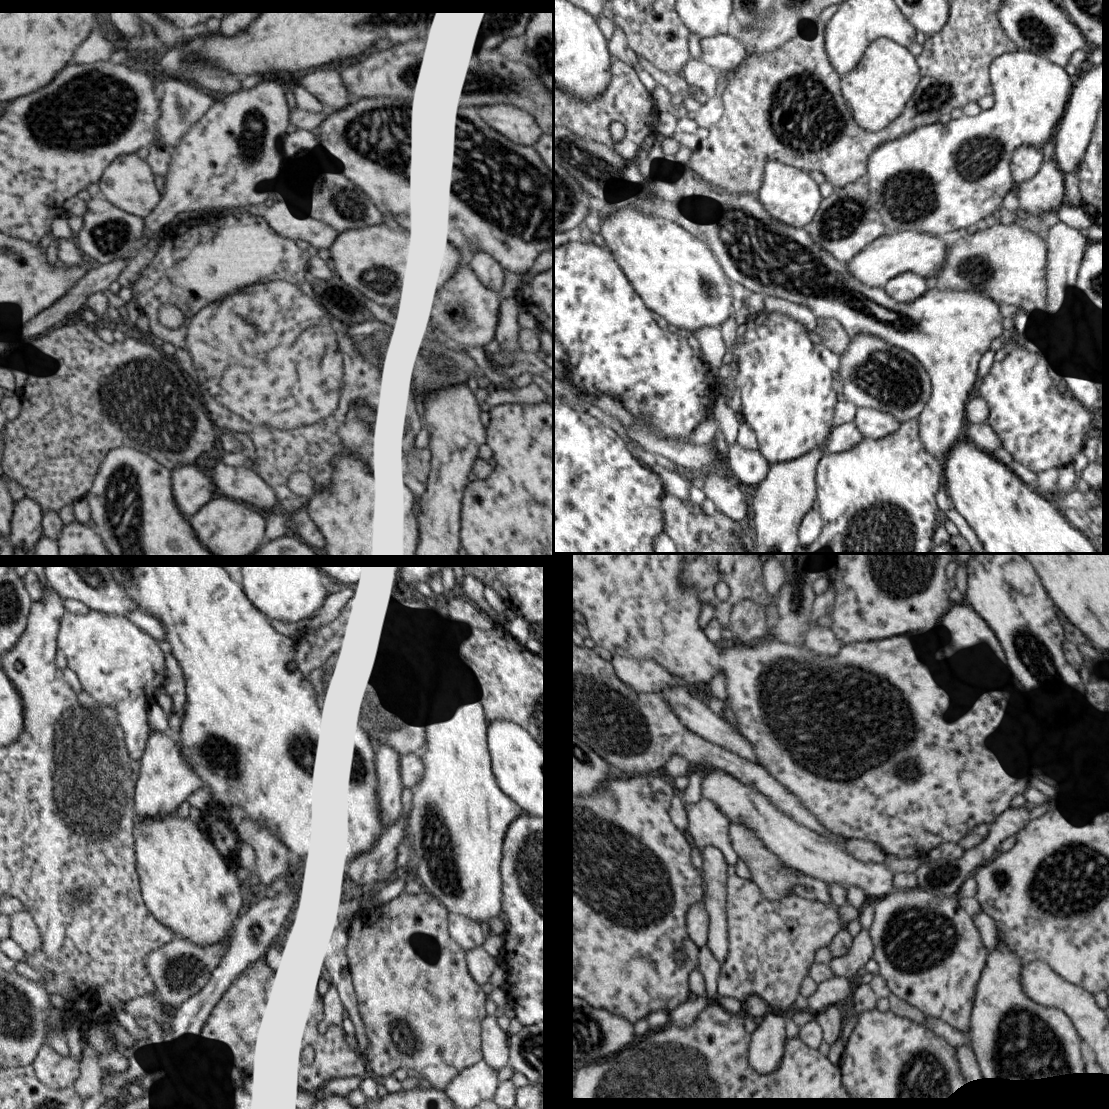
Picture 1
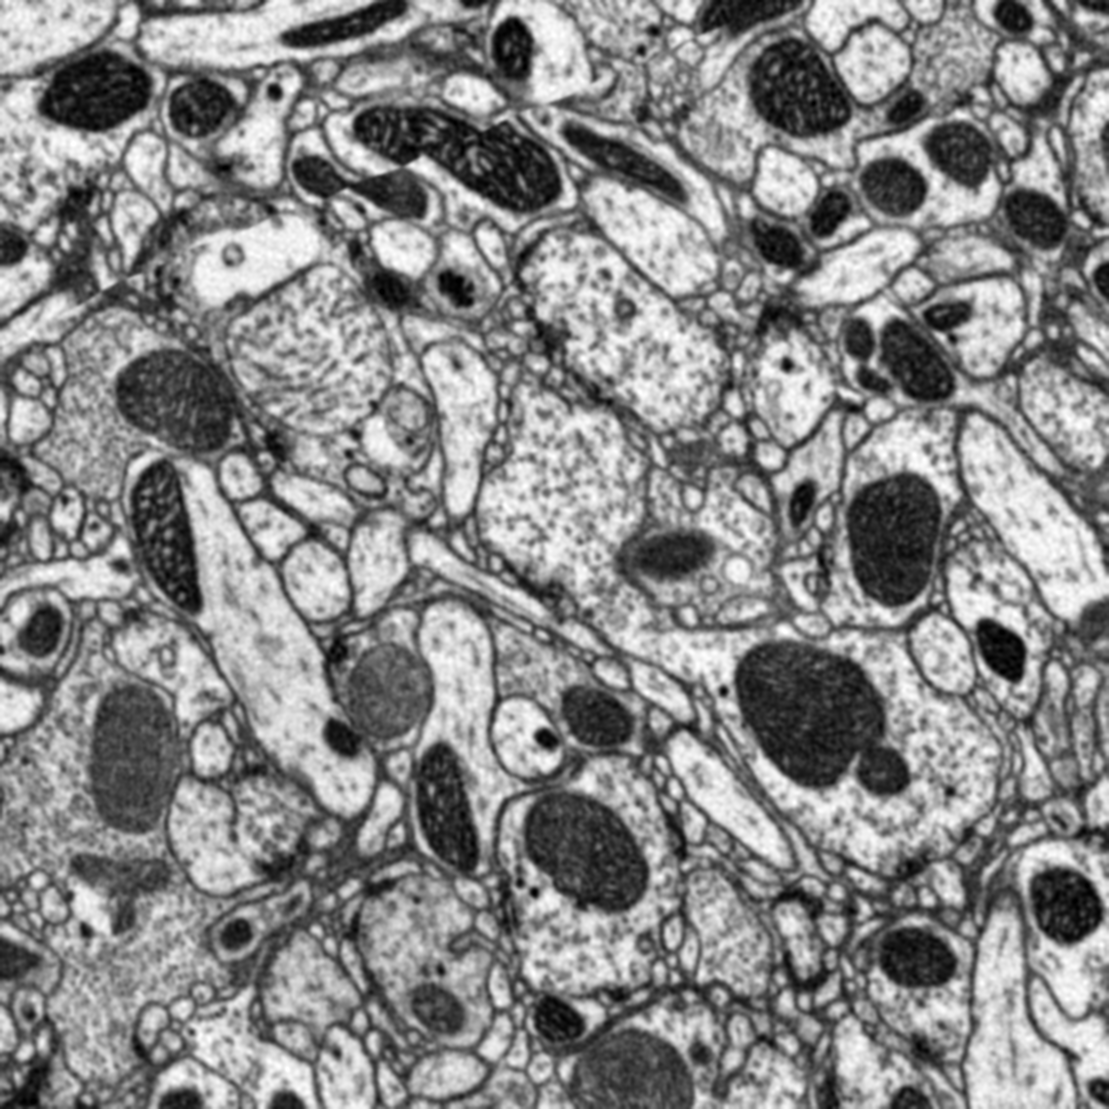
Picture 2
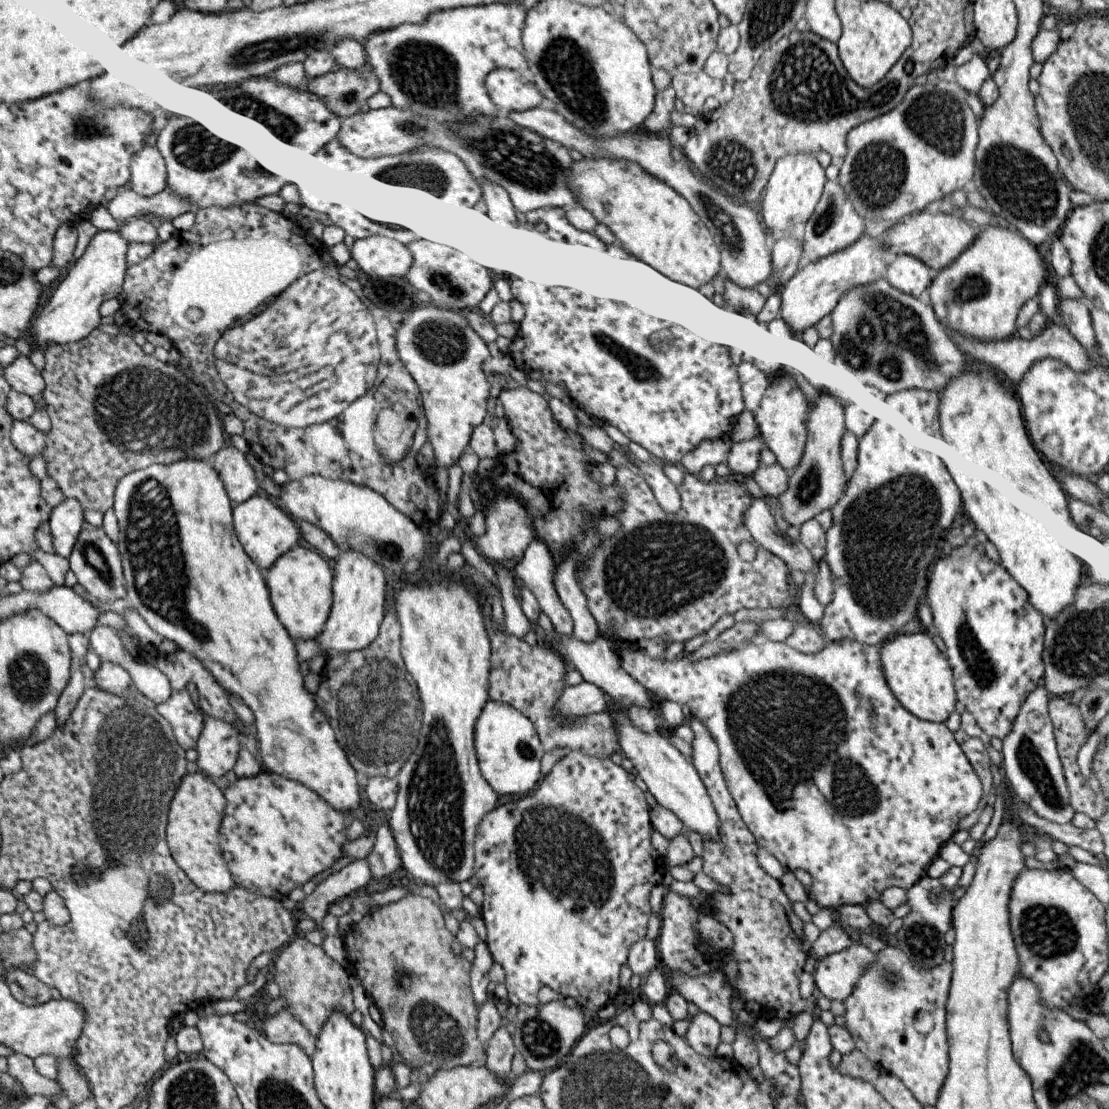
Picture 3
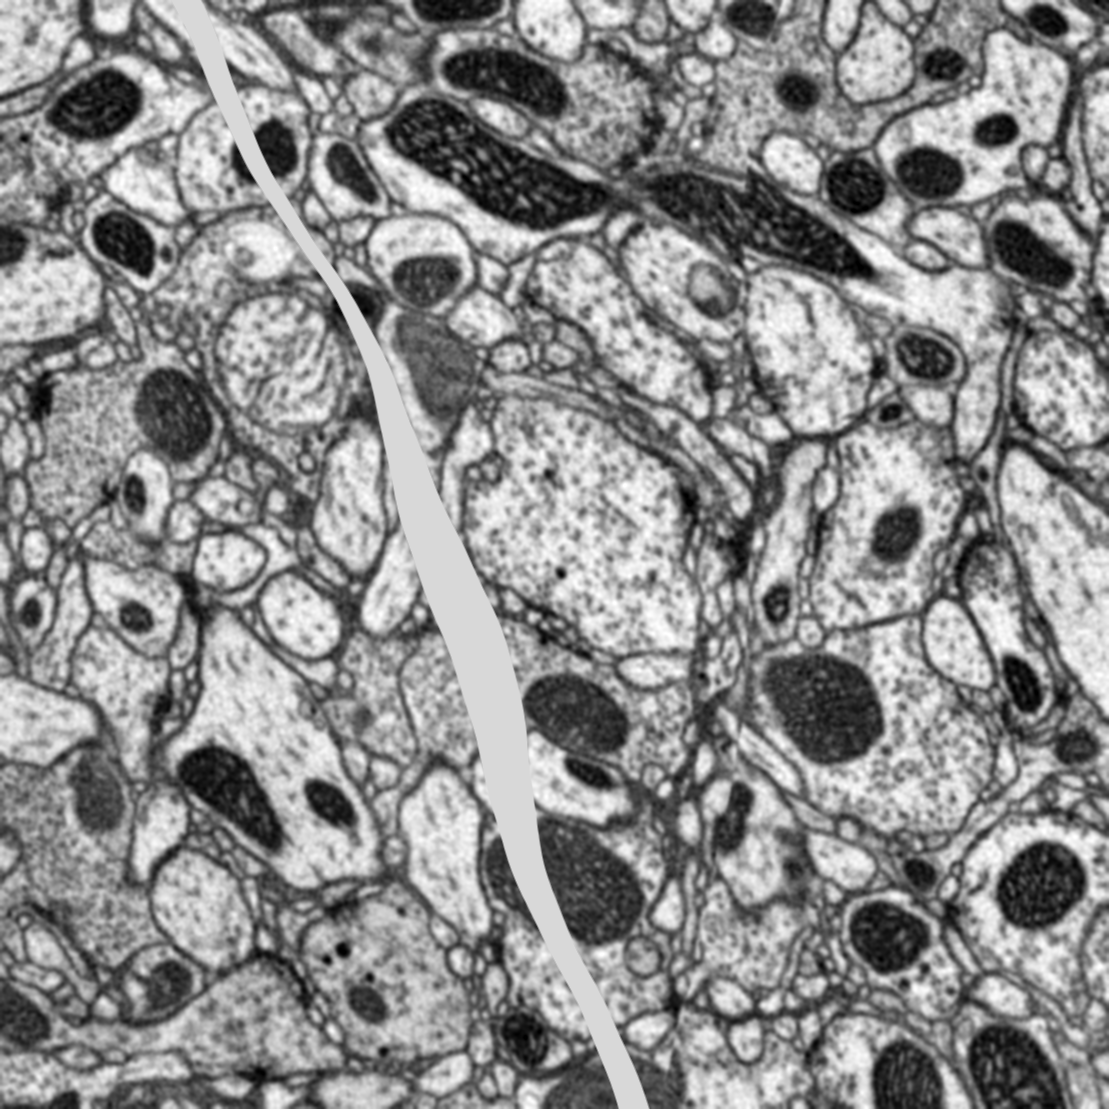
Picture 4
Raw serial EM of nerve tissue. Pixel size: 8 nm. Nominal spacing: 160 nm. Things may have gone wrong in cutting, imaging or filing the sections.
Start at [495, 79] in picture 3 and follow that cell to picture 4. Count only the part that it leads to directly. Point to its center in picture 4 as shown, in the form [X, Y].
[500, 117]

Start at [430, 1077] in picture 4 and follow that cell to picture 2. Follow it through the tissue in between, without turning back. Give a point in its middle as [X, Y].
[491, 1048]

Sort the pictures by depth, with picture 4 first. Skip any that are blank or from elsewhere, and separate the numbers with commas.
4, 1, 2, 3

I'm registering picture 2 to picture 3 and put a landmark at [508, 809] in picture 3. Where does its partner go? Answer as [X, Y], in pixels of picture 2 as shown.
[523, 788]

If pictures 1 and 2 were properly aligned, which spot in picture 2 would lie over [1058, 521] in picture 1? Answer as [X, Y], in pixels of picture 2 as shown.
[1075, 519]

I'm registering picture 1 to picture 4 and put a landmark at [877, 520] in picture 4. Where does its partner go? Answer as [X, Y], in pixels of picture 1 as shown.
[854, 547]

